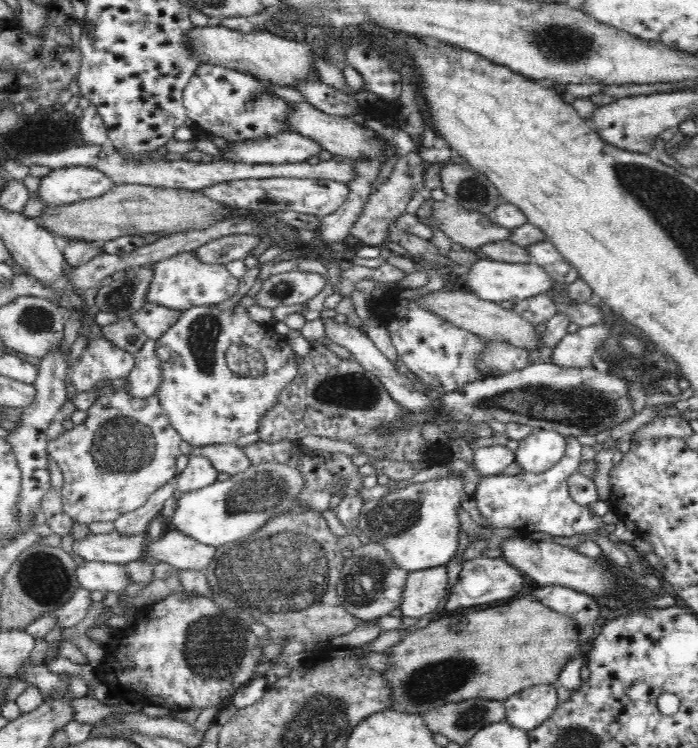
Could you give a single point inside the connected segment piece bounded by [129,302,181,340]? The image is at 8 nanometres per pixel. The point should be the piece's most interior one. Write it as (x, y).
(153, 320)

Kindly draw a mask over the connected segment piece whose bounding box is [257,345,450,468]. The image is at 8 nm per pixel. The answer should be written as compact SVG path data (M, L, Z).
M324 345L313 346L310 349L310 352L303 357L302 363L298 365L297 375L294 377L294 380L290 382L289 385L286 385L286 388L278 395L276 404L269 410L265 412L265 416L258 421L258 436L259 440L263 440L269 443L275 443L279 440L293 440L300 441L301 438L310 435L322 436L326 438L332 438L334 440L342 440L346 442L351 442L356 445L360 445L362 453L365 453L374 458L385 458L395 461L416 461L426 465L426 468L434 466L435 464L442 464L442 466L450 465L450 463L444 462L444 458L450 457L449 453L446 453L446 449L442 449L436 442L428 442L424 437L422 437L421 428L422 423L415 426L415 422L418 421L410 411L402 408L388 393L387 390L383 387L381 382L377 379L376 376L368 372L359 362L354 360L342 359L336 355Z

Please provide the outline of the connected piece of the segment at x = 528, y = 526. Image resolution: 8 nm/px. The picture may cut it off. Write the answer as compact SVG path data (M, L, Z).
M567 436L566 450L564 456L551 466L546 472L534 474L524 472L513 476L496 475L482 476L480 484L477 486L476 493L472 496L478 503L480 515L487 519L487 527L493 528L510 528L521 533L531 534L534 532L543 532L551 536L557 537L572 537L574 535L594 534L595 531L606 529L606 524L602 521L602 517L594 516L590 512L590 508L577 504L572 499L570 491L568 491L567 478L577 470L580 458L582 444L575 436Z

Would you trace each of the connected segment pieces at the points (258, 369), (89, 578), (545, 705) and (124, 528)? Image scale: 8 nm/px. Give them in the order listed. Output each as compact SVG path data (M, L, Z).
M232 345L227 352L227 365L234 374L258 378L265 370L262 353L248 345Z
M86 561L78 566L76 576L80 587L90 591L123 592L130 586L127 564Z
M534 685L505 698L505 721L526 731L541 725L559 703L556 685Z
M172 478L163 488L150 496L145 506L138 508L138 511L123 515L114 522L114 529L122 535L140 535L149 529L154 516L161 513L164 503L172 498L178 491L178 480Z

